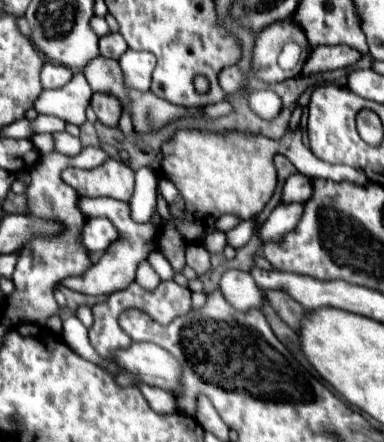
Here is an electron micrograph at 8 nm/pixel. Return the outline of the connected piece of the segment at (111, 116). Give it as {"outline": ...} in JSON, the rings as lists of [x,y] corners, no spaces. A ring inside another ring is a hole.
{"outline":[[[96,92],[92,96],[92,108],[94,108],[98,120],[108,126],[116,126],[120,120],[120,114],[122,114],[120,100],[116,100],[116,96],[108,96],[104,92]]]}

